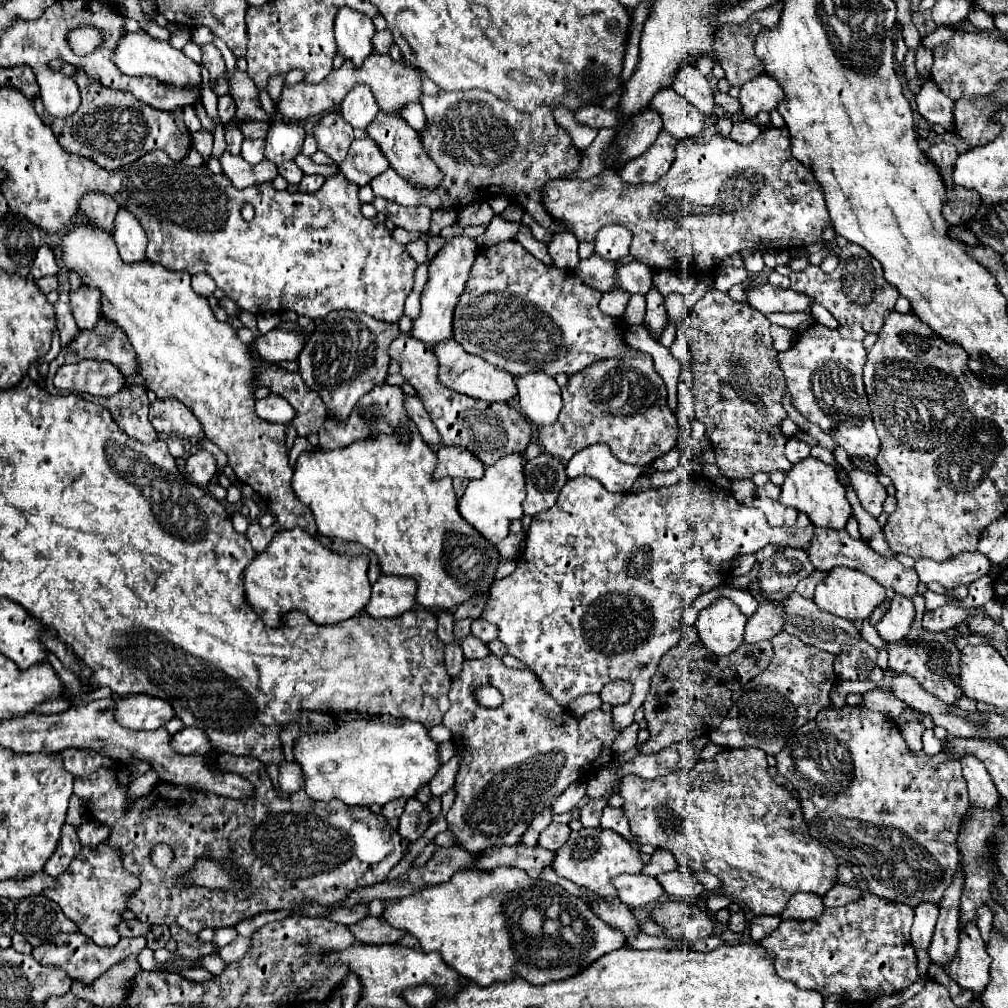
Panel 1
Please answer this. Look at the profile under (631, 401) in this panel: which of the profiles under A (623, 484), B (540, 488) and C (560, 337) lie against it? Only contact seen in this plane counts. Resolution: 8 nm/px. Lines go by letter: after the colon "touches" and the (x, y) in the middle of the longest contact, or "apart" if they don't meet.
A: touches (610, 452)
B: touches (554, 456)
C: touches (599, 361)

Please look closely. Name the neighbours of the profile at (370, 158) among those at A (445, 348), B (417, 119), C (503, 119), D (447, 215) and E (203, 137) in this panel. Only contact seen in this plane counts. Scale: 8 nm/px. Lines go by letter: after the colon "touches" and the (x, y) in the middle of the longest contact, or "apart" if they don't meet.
A: apart
B: apart
C: touches (379, 174)
D: apart
E: apart

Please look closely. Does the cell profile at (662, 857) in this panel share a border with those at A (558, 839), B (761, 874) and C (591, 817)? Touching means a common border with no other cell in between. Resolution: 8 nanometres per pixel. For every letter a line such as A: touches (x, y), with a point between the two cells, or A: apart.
A: apart
B: touches (671, 853)
C: apart

